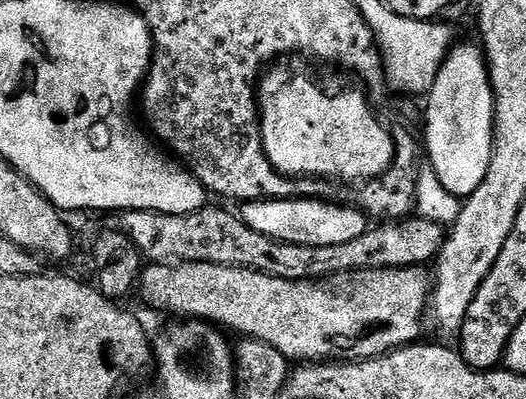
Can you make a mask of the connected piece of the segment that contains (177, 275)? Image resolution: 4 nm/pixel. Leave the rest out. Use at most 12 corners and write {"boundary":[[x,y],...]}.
{"boundary":[[148,263],[150,306],[305,364],[417,342],[424,265],[313,281]]}

